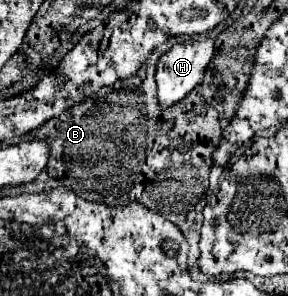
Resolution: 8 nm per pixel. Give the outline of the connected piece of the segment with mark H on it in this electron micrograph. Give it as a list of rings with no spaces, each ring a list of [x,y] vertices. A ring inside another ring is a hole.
[[[185,41],[173,45],[157,61],[157,97],[163,107],[181,101],[203,81],[205,67],[213,59],[215,41]]]

